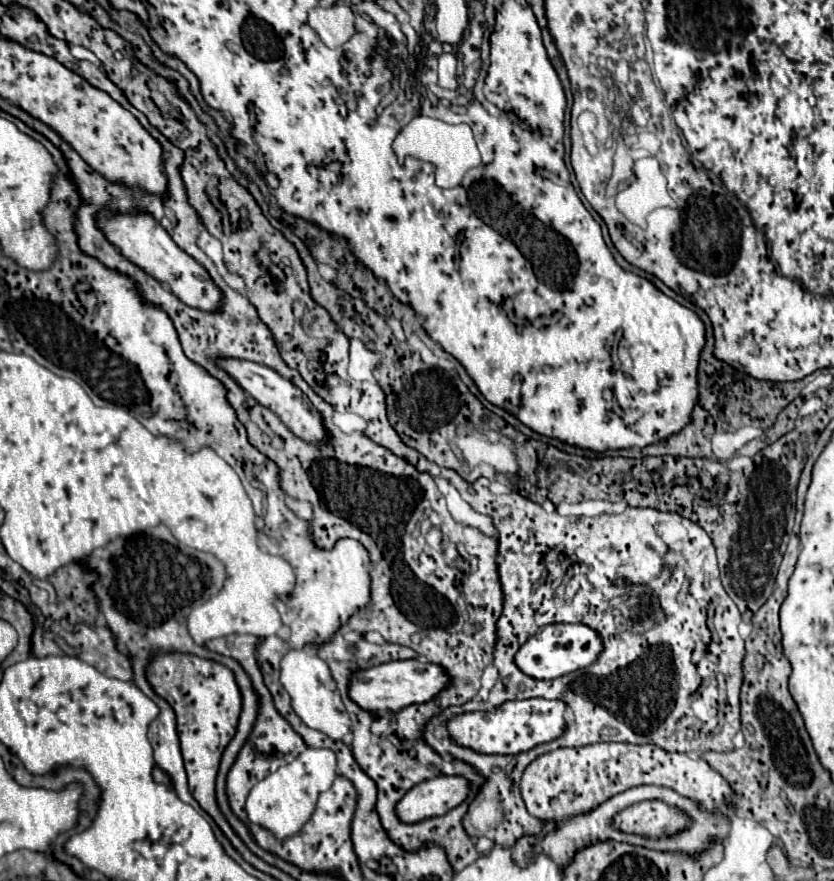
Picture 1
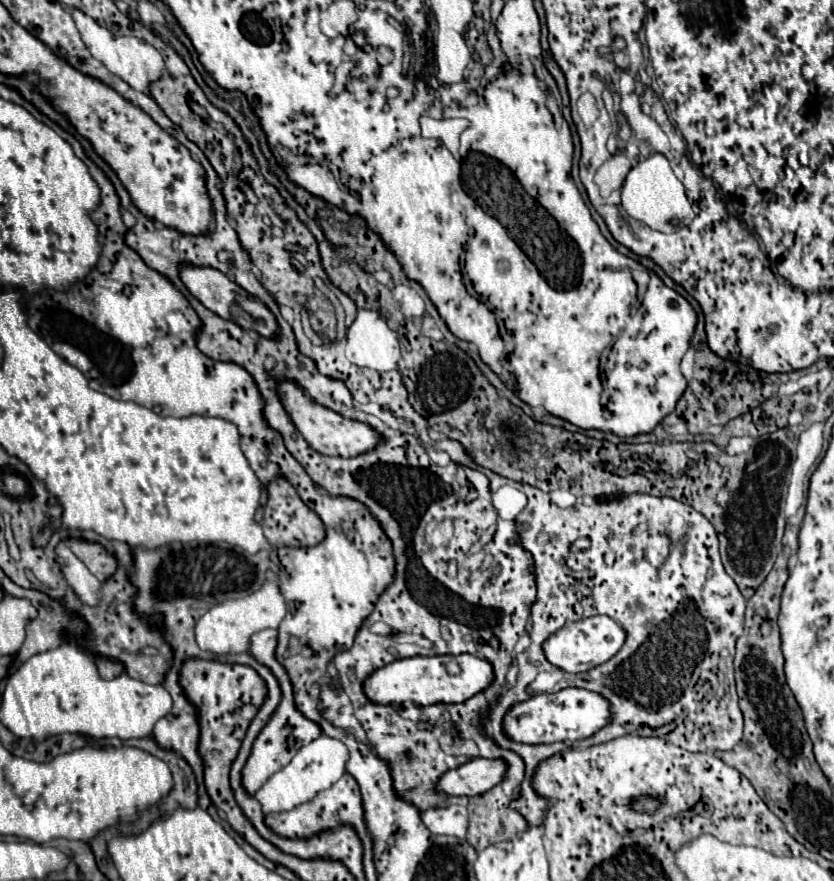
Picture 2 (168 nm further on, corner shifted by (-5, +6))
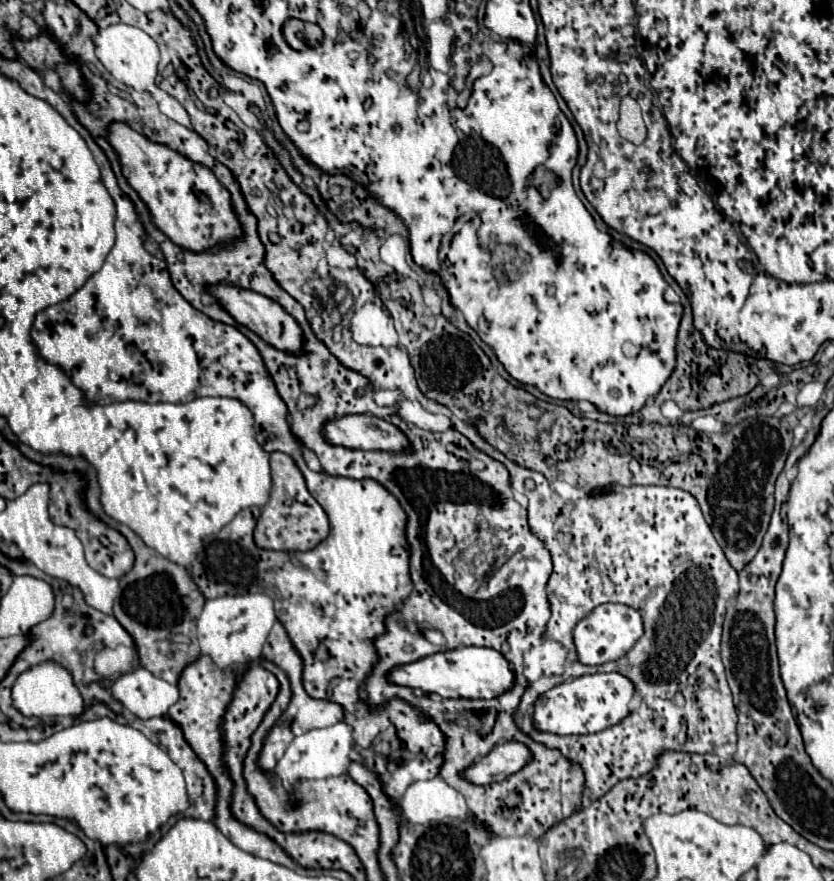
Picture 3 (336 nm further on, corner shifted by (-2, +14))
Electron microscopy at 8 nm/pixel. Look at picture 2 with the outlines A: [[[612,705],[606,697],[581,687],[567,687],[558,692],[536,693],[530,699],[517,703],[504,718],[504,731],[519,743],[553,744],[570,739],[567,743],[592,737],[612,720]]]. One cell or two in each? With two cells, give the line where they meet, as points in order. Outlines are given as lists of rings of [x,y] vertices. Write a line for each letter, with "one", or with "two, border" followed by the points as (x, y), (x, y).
A: one

